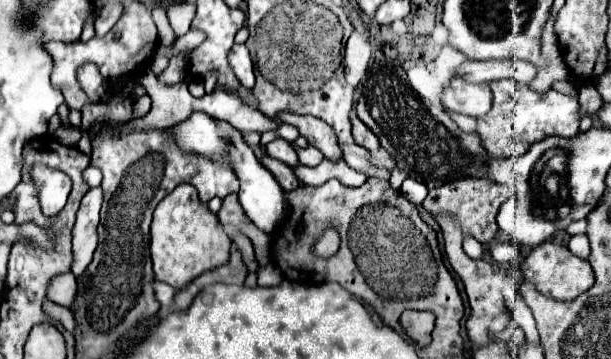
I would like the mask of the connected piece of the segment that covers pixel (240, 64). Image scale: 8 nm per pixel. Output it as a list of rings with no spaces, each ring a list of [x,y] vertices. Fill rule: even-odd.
[[[235,44],[229,52],[229,66],[233,70],[233,74],[237,76],[237,80],[245,86],[245,88],[253,88],[255,84],[255,74],[253,74],[253,62],[249,56],[249,50],[245,44]]]

